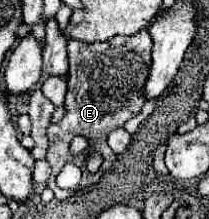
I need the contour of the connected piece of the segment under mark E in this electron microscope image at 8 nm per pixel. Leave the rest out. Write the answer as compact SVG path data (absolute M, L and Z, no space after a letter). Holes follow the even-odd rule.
M142 30L134 36L114 36L106 42L94 42L94 44L86 44L80 40L68 40L70 74L68 74L68 94L66 94L66 102L64 102L66 112L58 124L48 126L50 148L48 148L46 160L52 166L52 174L48 178L48 188L54 190L54 198L64 200L64 198L76 194L78 190L84 190L84 188L96 184L98 178L102 176L102 172L114 164L116 154L108 148L106 134L124 126L126 120L130 120L132 116L136 116L142 110L142 106L146 102L146 98L142 96L142 90L144 90L146 78L150 74L150 58L152 58L150 52L152 52L152 38L146 30ZM74 136L84 136L90 142L92 150L102 152L104 164L102 164L102 170L96 174L82 172L80 186L74 190L68 190L68 194L60 194L60 188L52 186L52 182L56 180L62 166L76 164L76 166L84 168L84 156L70 152L70 142Z

